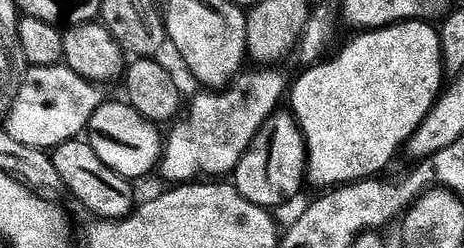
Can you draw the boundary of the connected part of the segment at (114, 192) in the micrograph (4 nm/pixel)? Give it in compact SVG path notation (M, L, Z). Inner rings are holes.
M75 139L57 146L51 154L53 165L60 175L65 190L68 193L72 193L76 200L85 207L86 210L90 211L93 218L97 220L106 221L119 221L128 217L136 205L134 201L134 191L131 187L133 185L127 178L118 176L114 171L110 171L108 167L100 159L98 155L94 154L94 149L88 145L85 140Z

